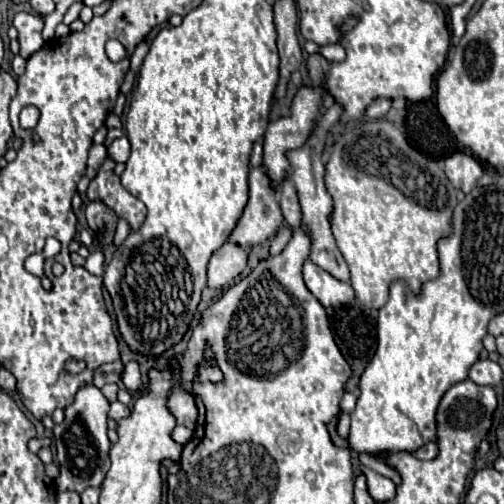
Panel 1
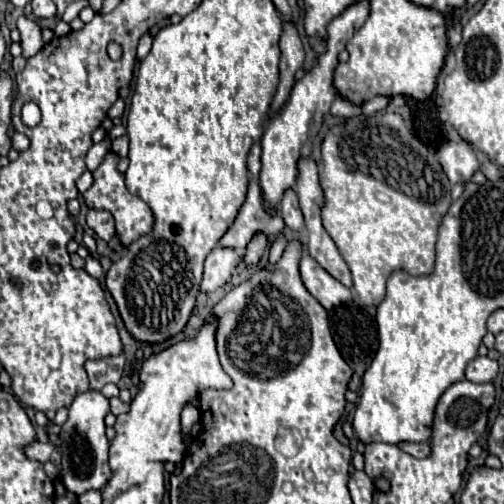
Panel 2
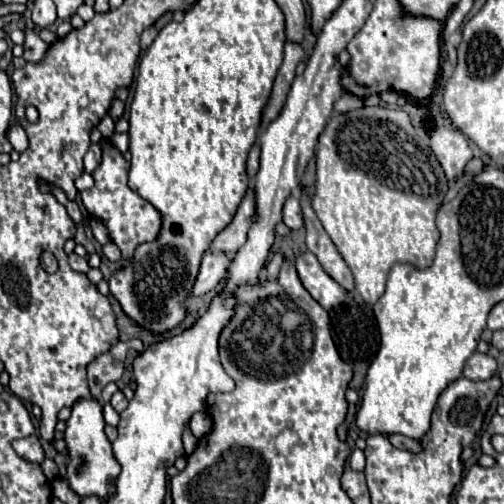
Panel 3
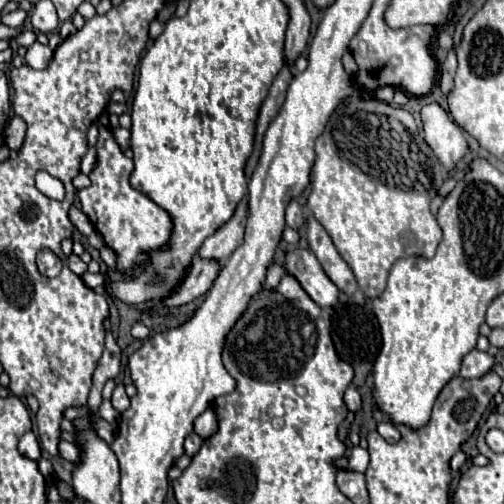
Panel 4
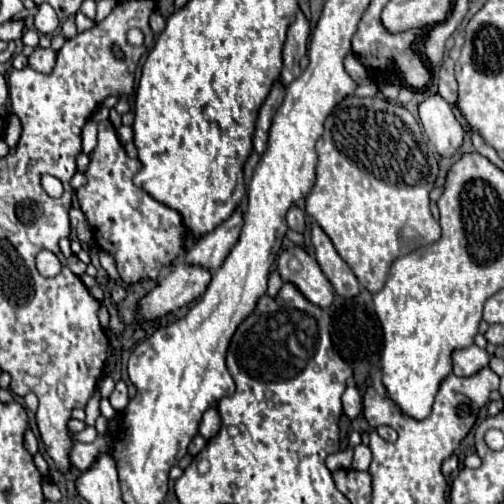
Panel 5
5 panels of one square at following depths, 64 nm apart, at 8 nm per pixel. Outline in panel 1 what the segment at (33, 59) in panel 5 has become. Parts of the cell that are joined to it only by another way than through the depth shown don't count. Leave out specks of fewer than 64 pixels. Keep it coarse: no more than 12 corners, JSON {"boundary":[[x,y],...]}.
{"boundary":[[20,12],[14,16],[22,58],[44,46],[44,20]]}

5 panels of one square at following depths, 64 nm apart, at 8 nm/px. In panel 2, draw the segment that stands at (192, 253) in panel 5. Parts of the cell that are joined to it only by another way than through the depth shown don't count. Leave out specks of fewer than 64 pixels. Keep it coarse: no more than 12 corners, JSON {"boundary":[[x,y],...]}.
{"boundary":[[252,178],[246,202],[220,246],[244,252],[254,232],[278,236],[284,222],[262,206]]}

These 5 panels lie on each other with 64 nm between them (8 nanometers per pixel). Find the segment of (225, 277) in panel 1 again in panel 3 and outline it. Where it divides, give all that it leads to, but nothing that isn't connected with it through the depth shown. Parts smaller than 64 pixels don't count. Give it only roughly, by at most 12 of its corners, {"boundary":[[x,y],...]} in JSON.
{"boundary":[[204,254],[190,296],[212,292],[224,280],[230,258]]}

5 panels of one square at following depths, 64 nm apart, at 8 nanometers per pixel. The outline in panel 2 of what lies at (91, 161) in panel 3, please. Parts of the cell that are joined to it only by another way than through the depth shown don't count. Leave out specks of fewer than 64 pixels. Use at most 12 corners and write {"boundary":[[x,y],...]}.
{"boundary":[[110,136],[92,144],[86,154],[88,170],[96,170],[110,150]]}

